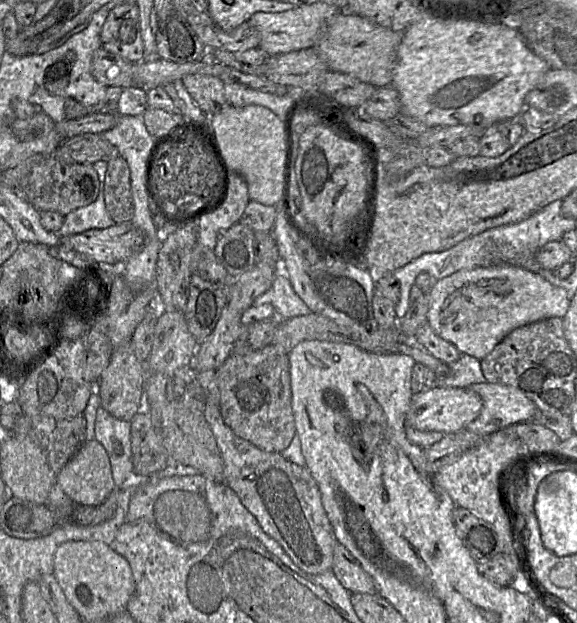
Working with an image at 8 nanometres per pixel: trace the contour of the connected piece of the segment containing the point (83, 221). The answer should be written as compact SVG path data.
M98 161L93 164L93 167L101 182L99 196L90 205L78 208L65 216L62 227L56 232L60 239L90 229L106 229L116 224L107 212L104 202L104 184L108 162Z

